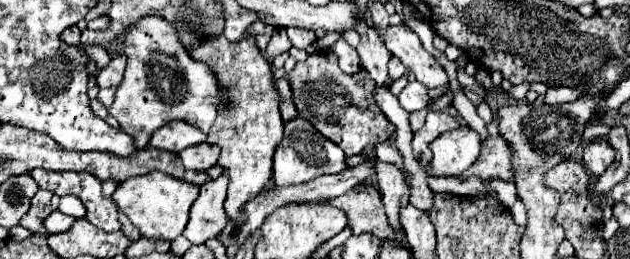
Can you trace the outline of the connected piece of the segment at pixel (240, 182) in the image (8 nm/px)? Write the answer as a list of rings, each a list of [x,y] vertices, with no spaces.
[[[226,37],[210,39],[190,53],[192,59],[208,63],[214,75],[220,79],[220,87],[224,87],[226,107],[216,117],[208,133],[208,143],[220,147],[216,165],[220,165],[222,173],[230,179],[224,211],[232,221],[234,235],[236,227],[244,223],[244,203],[254,199],[272,179],[272,159],[284,131],[278,111],[278,91],[274,89],[272,81],[272,67],[260,55],[260,49],[252,37],[242,37],[238,43],[230,43]]]

